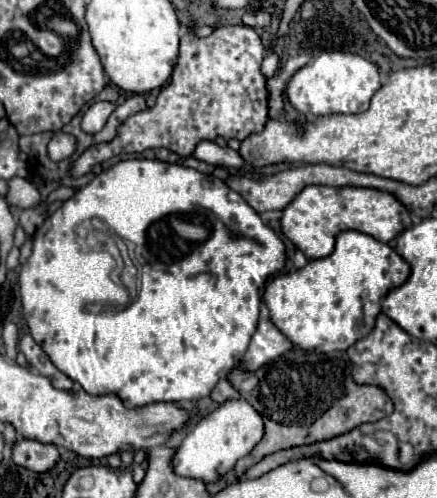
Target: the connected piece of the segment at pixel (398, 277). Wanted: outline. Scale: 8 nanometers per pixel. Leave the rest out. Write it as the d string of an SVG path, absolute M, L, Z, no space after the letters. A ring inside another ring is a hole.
M347 230L347 232L341 232L339 236L337 236L337 242L335 242L335 250L333 250L333 254L329 254L327 258L319 258L319 260L309 260L309 264L305 266L305 268L301 268L301 270L295 270L295 272L289 272L289 274L281 274L281 276L275 276L269 284L267 284L267 288L265 288L265 294L263 294L263 300L265 300L265 304L267 304L267 308L269 308L269 312L271 312L271 320L273 320L273 324L293 342L293 344L297 344L299 348L303 348L303 350L319 350L319 352L333 352L333 350L347 350L349 346L353 346L359 338L363 338L363 336L367 336L369 334L369 326L375 322L375 318L377 318L377 314L381 312L381 300L383 300L383 296L391 290L391 288L395 288L395 286L401 286L407 278L409 278L409 272L411 272L411 268L409 268L409 264L393 250L393 248L389 248L387 244L383 244L383 242L377 242L373 236L367 236L367 234L363 234L363 232L355 232L355 230Z

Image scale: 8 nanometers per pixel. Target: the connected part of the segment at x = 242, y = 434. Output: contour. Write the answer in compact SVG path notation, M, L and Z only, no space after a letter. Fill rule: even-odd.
M243 398L227 400L223 406L219 406L209 416L199 420L195 428L187 432L173 458L175 474L201 478L203 482L215 482L225 472L229 472L239 458L247 456L261 438L263 438L261 414L257 414L257 410Z

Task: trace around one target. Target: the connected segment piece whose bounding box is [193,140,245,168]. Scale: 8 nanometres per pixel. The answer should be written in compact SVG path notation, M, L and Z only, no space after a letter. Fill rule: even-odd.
M199 142L197 148L195 148L195 154L193 154L197 160L203 160L207 164L213 164L213 166L227 166L227 168L233 168L233 164L245 164L245 160L241 158L241 154L237 150L231 150L231 148L219 148L215 142Z

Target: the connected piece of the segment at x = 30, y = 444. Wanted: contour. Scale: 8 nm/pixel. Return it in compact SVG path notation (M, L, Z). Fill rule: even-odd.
M21 438L13 444L11 458L17 466L25 466L33 472L47 472L49 468L55 466L59 452L57 452L57 446L53 446L53 444L43 444L37 440Z

